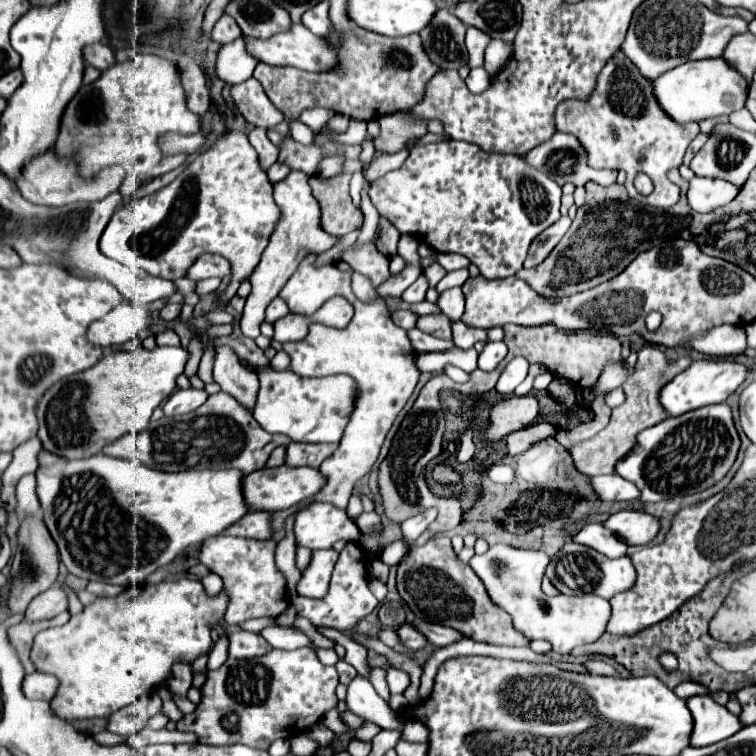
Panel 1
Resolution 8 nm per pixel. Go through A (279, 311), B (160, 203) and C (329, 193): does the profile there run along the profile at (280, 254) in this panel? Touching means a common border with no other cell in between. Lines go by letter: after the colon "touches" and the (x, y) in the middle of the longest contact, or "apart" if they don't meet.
A: touches (268, 305)
B: touches (272, 233)
C: touches (320, 210)

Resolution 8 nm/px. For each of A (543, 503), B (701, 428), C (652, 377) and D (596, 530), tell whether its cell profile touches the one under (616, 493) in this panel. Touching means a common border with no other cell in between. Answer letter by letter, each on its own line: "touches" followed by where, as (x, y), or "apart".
A: touches (591, 487)
B: touches (630, 482)
C: touches (602, 474)
D: apart

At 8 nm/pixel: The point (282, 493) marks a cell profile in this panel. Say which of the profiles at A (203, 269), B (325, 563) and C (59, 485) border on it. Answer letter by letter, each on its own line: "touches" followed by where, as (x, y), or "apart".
A: apart
B: apart
C: touches (242, 494)

